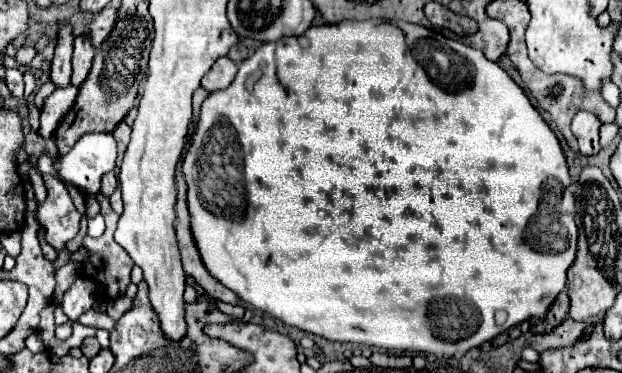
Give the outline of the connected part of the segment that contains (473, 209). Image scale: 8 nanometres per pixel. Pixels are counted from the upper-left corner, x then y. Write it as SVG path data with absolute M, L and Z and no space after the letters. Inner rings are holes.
M344 20L338 24L312 26L302 36L286 36L278 42L262 44L240 64L236 80L228 88L212 92L204 100L198 126L182 162L182 174L188 186L192 236L202 264L212 278L236 292L244 304L282 320L288 326L332 342L354 342L384 350L414 350L444 356L466 352L530 316L544 318L548 306L564 290L566 270L576 256L574 198L562 198L562 192L572 184L572 178L556 134L534 110L522 88L496 62L486 60L480 50L424 26L400 28L390 22L370 24ZM248 70L262 70L252 92L244 92ZM550 178L554 178L554 192L544 192L544 210L538 210L542 184ZM496 310L506 310L508 320L504 326L496 324Z

